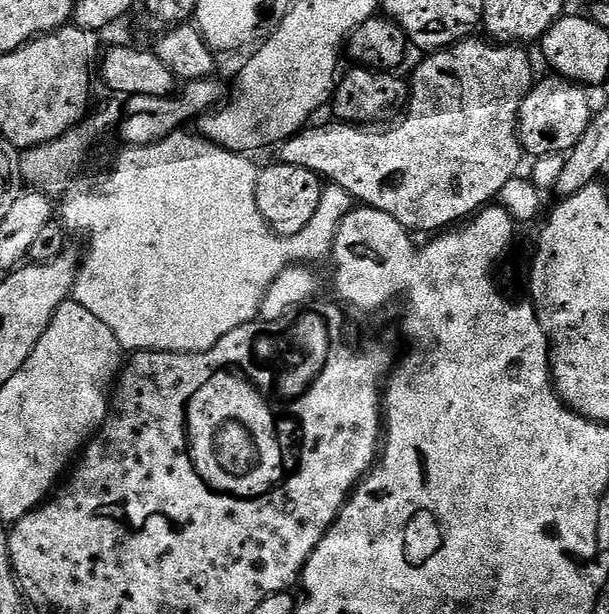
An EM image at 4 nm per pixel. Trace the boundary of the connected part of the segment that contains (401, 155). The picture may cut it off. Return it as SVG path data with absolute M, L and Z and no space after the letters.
M471 35L464 41L457 41L454 45L448 46L447 49L440 49L423 56L426 58L419 63L418 70L414 73L414 85L412 81L412 92L409 94L408 104L401 114L403 117L395 125L390 125L387 129L378 129L382 127L371 127L366 123L347 123L345 121L334 121L329 123L330 125L317 125L317 123L314 123L277 146L277 160L284 165L304 167L308 171L315 173L317 177L325 179L329 184L344 187L344 191L348 191L348 195L355 202L392 215L392 219L396 219L396 223L400 223L411 234L430 233L426 235L434 235L439 231L446 231L451 227L457 226L463 219L469 218L483 207L489 206L493 202L490 200L501 189L503 192L509 186L512 178L519 176L520 170L518 169L521 161L524 161L522 145L518 139L520 103L530 93L536 81L534 69L530 66L530 57L525 53L527 51L525 48L517 45L494 44L489 40L486 40L487 42L477 41L476 38L477 36Z

